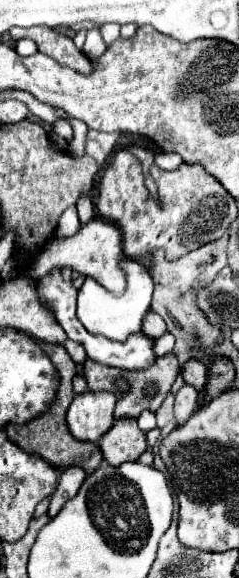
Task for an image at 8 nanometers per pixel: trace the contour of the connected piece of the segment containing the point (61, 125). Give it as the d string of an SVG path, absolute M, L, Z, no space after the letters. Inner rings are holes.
M57 119L55 123L51 123L51 133L63 137L63 139L71 139L73 137L73 129L71 123L67 119Z

